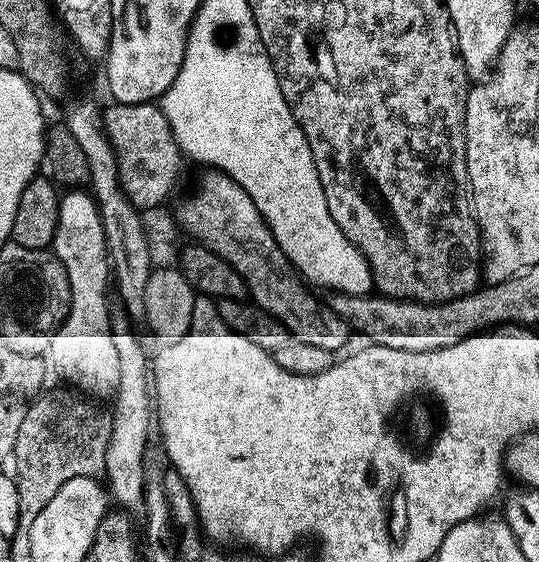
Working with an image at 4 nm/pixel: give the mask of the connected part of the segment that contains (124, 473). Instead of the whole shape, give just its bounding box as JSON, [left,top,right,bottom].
[103,332,151,511]

